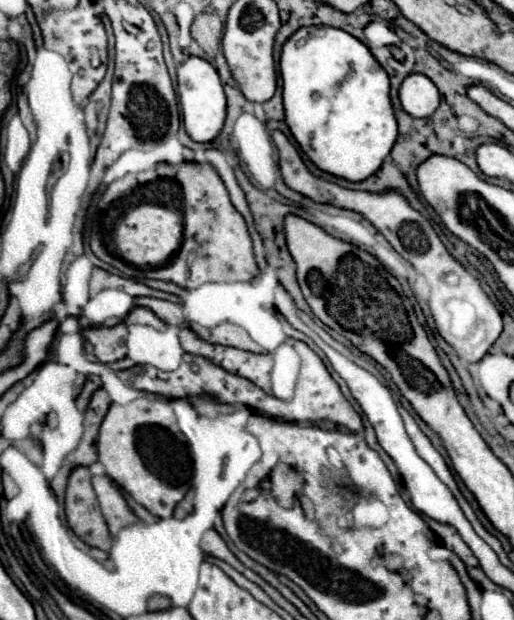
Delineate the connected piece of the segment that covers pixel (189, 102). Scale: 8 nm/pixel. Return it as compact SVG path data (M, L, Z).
M188 57L178 65L178 95L188 135L200 143L212 141L222 131L226 119L226 95L216 69L206 59Z

